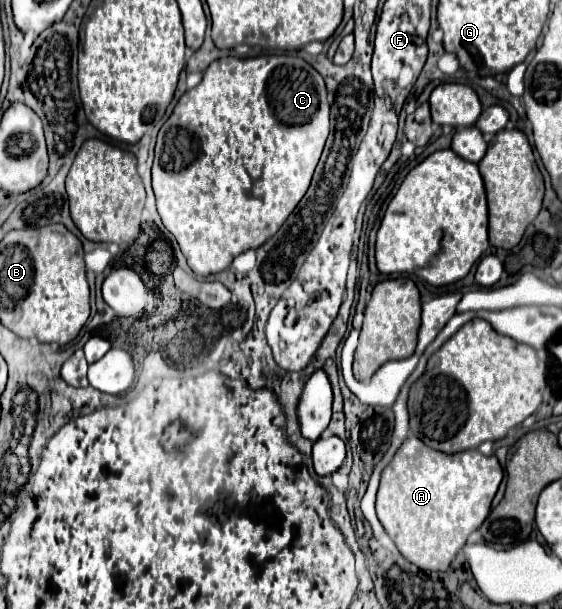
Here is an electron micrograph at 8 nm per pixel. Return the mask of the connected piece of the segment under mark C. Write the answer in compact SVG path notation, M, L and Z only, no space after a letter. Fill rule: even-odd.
M228 56L214 60L208 70L204 72L202 82L188 90L176 104L172 116L164 122L164 126L158 132L156 140L156 156L154 156L154 166L152 166L152 188L156 194L156 204L158 204L158 214L164 222L164 226L174 234L176 242L180 244L180 250L184 258L188 260L188 266L194 270L198 276L210 276L216 272L226 270L232 260L246 252L246 250L256 250L262 246L270 236L274 236L276 230L286 222L286 218L292 214L292 210L298 206L302 196L306 194L314 168L320 160L324 142L330 132L330 104L326 100L326 86L322 76L302 58L296 56L254 56L254 58L238 58L238 56Z

